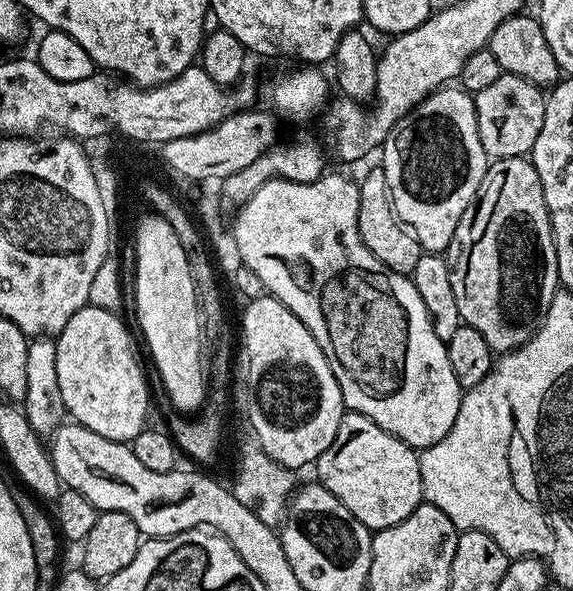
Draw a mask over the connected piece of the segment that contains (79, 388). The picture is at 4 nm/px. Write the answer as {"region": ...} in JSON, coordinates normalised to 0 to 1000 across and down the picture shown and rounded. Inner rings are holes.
{"region":[[[150,516],[134,525],[124,543],[117,543],[105,567],[98,569],[96,579],[103,658],[110,665],[115,697],[136,717],[173,733],[175,739],[223,751],[243,731],[255,728],[253,701],[260,695],[260,655],[253,650],[246,614],[232,596],[232,574],[211,536],[202,526]]]}

